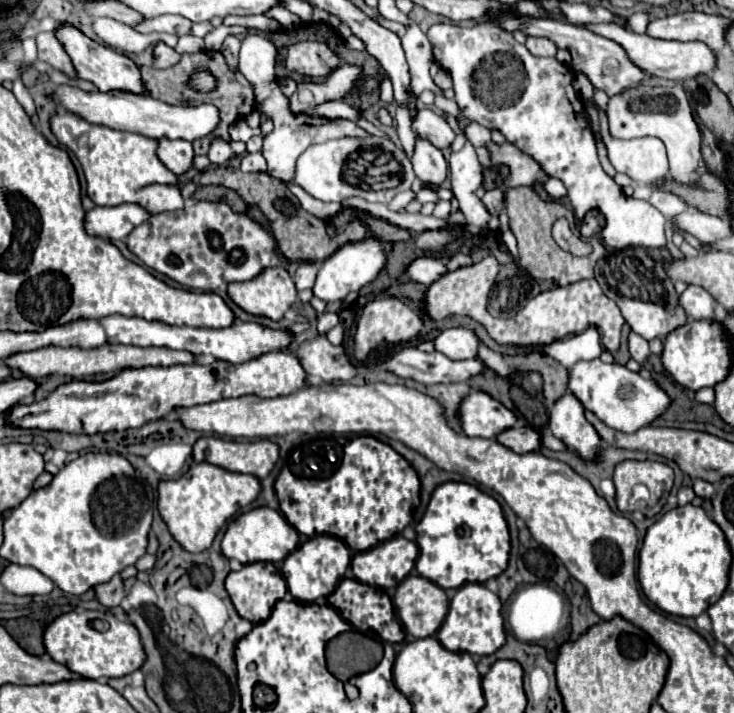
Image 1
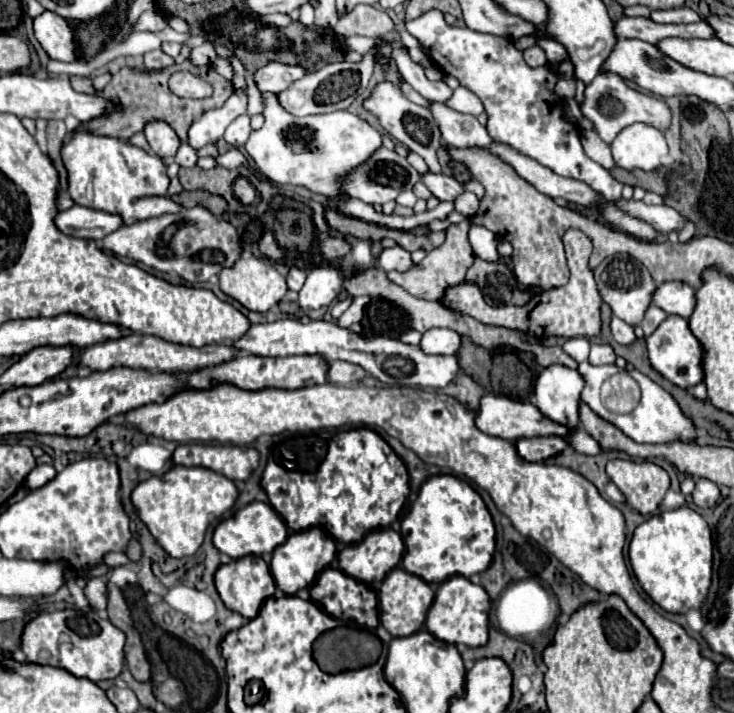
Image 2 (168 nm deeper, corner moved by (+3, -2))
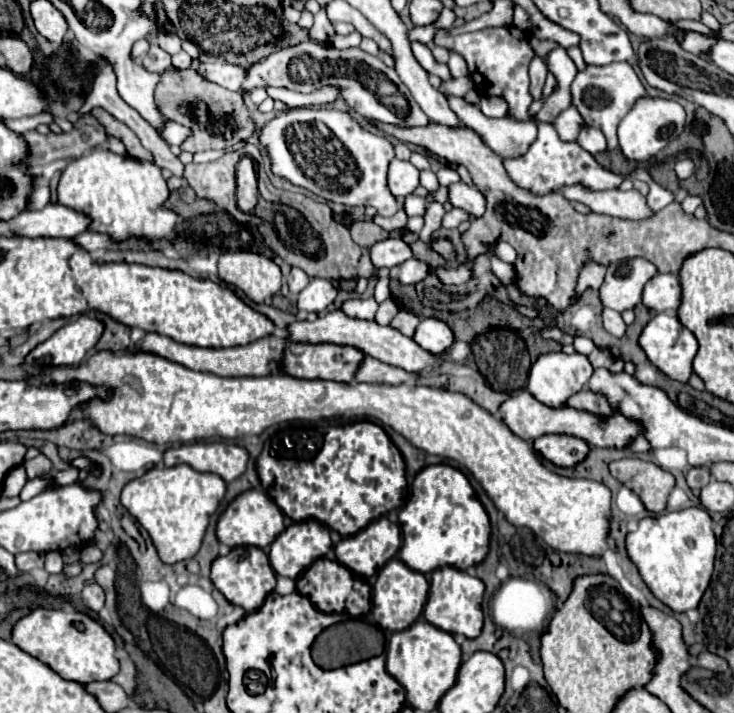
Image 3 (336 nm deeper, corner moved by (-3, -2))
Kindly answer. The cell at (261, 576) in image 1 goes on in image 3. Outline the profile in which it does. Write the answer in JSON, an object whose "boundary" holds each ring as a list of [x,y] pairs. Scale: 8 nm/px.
{"boundary":[[[234,547],[228,555],[218,555],[212,561],[212,583],[232,605],[240,605],[250,613],[256,611],[274,589],[276,573],[270,567],[268,555],[260,547]]]}

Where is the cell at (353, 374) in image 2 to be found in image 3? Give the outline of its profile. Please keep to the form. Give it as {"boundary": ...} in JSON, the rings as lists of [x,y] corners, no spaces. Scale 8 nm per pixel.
{"boundary":[[[366,357],[356,373],[354,381],[362,383],[388,383],[388,385],[402,385],[402,383],[414,383],[422,373],[406,373],[404,369],[386,365],[374,357]]]}

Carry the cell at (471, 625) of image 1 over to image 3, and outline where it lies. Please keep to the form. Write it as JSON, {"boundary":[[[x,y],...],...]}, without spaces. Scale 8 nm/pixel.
{"boundary":[[[440,567],[430,575],[430,591],[422,617],[442,631],[458,633],[464,637],[478,637],[482,631],[482,595],[484,583],[478,577],[472,577],[456,567]]]}

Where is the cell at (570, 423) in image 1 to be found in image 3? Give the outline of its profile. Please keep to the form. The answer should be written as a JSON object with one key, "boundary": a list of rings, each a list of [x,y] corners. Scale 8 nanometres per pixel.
{"boundary":[[[556,351],[556,353],[546,353],[540,355],[536,359],[536,363],[530,367],[530,377],[528,377],[528,391],[542,401],[548,407],[564,407],[566,399],[582,389],[588,387],[588,379],[592,377],[592,365],[588,361],[586,355],[582,353],[564,353],[564,351]]]}

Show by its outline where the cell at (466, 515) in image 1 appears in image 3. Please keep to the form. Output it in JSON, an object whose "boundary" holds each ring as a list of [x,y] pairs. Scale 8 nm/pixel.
{"boundary":[[[444,463],[426,465],[424,469],[420,469],[416,473],[412,487],[410,487],[410,497],[400,507],[398,523],[402,529],[402,547],[400,547],[398,555],[414,571],[432,573],[446,565],[466,569],[466,567],[472,567],[472,565],[478,565],[480,561],[484,561],[484,557],[488,553],[488,539],[490,539],[488,515],[486,515],[484,507],[480,505],[480,501],[476,499],[474,489],[468,483],[466,475],[450,465],[444,465]]]}

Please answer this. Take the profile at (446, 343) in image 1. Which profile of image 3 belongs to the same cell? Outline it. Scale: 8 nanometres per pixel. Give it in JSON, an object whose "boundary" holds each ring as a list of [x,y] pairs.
{"boundary":[[[424,317],[420,319],[412,339],[428,353],[442,353],[454,343],[454,333],[444,321],[436,317]]]}

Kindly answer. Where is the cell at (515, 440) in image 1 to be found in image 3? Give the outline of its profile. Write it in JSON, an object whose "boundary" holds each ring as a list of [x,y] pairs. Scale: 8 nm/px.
{"boundary":[[[542,435],[534,441],[534,449],[556,467],[578,465],[578,461],[584,461],[590,451],[586,441],[566,435]]]}

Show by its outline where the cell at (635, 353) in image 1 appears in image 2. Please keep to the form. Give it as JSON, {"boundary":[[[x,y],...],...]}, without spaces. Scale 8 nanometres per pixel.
{"boundary":[[[612,317],[612,335],[614,339],[620,343],[620,345],[632,345],[636,341],[636,335],[634,335],[634,329],[630,325],[626,325],[622,319],[618,317]]]}

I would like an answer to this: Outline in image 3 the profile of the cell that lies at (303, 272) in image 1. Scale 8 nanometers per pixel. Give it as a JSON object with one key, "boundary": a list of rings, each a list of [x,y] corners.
{"boundary":[[[292,267],[292,273],[290,273],[290,277],[288,277],[288,287],[290,287],[290,293],[292,293],[292,295],[300,293],[300,291],[308,285],[308,281],[310,281],[310,277],[308,277],[302,269]]]}

